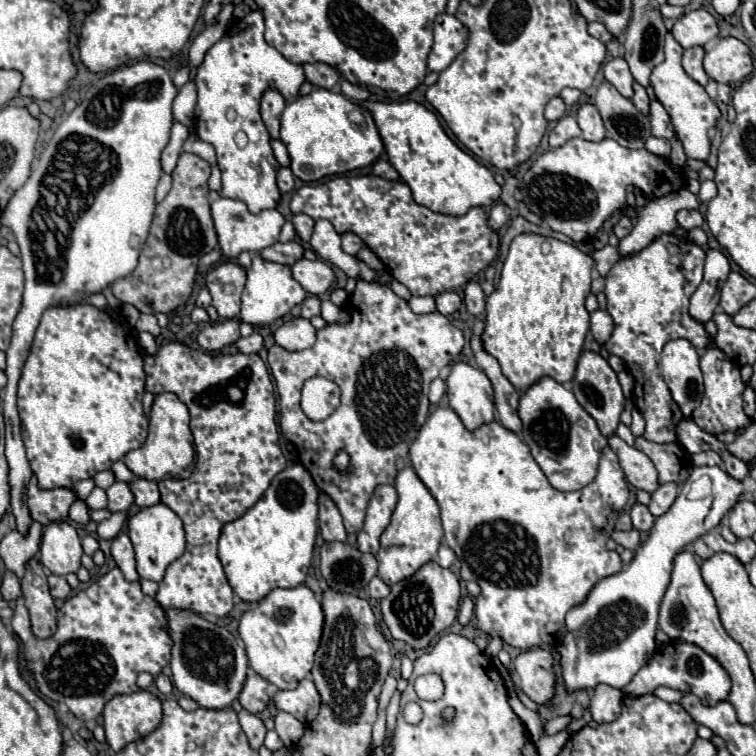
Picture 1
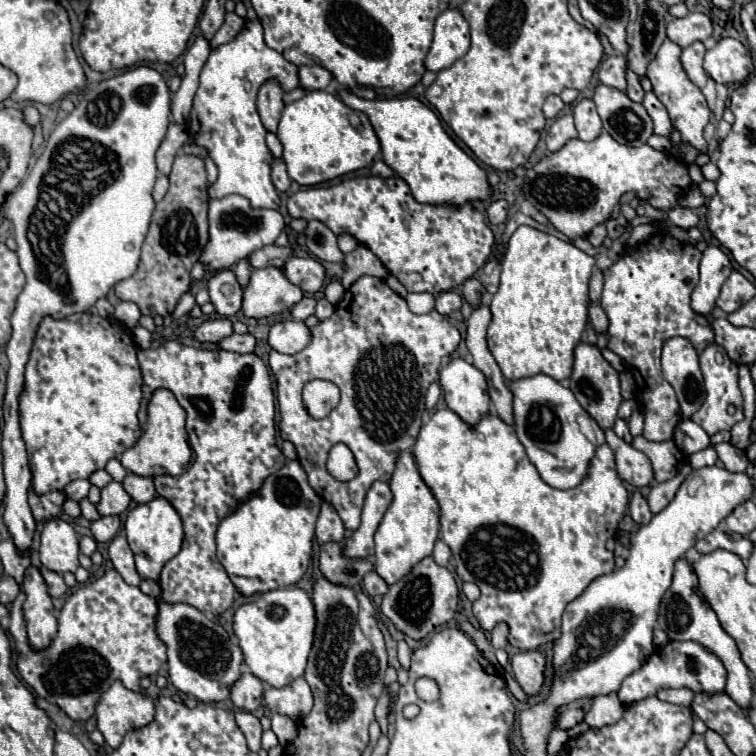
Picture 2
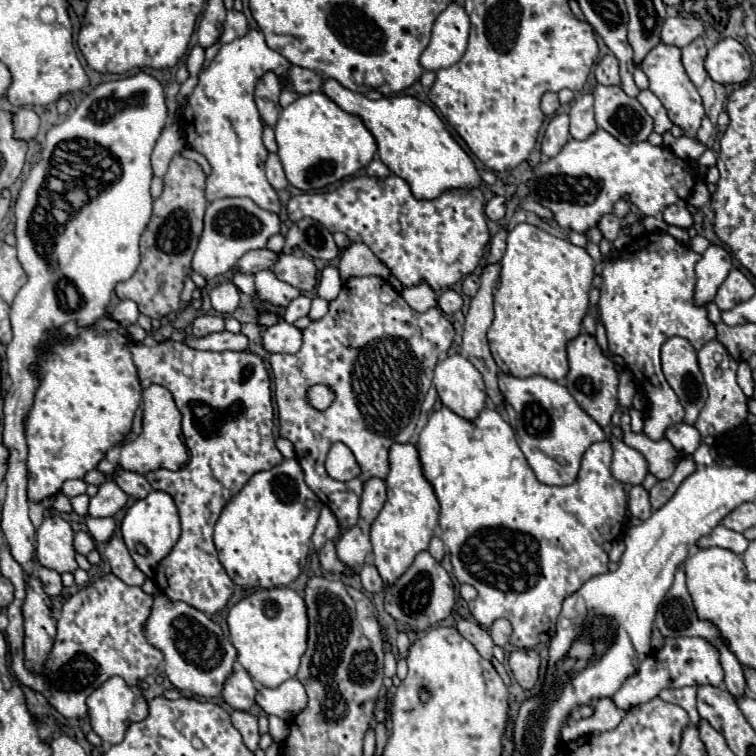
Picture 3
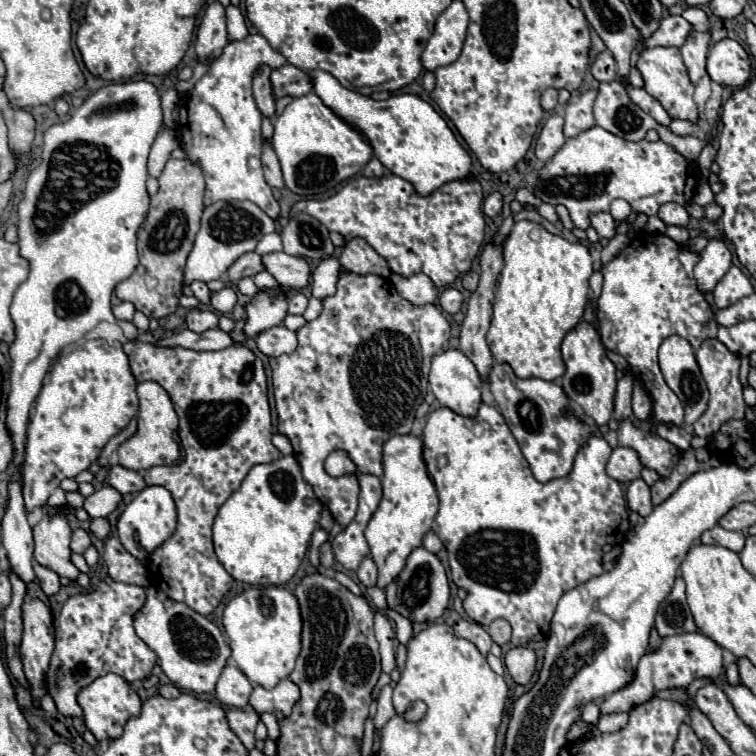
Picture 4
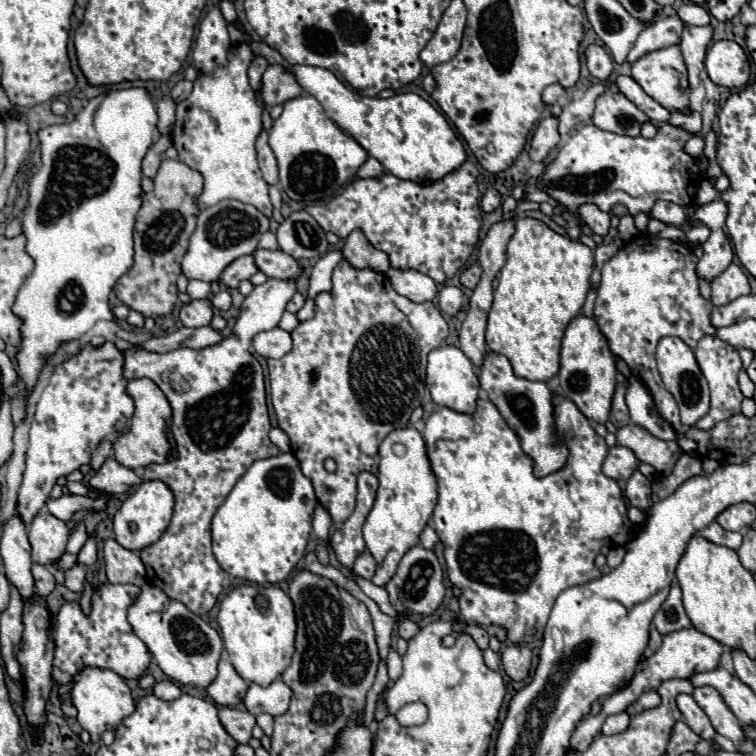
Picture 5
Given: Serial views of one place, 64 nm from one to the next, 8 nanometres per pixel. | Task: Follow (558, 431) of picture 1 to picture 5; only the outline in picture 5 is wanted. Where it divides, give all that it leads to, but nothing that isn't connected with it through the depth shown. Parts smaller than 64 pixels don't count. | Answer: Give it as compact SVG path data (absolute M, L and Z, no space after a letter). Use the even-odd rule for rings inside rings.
M492 350L486 352L482 366L478 368L478 380L480 388L488 392L490 402L500 410L508 426L518 434L522 448L532 456L536 468L536 476L546 476L548 472L556 472L560 464L564 464L564 456L568 456L566 446L560 442L554 430L554 418L552 418L552 390L544 382L532 382L526 378L518 378L512 374L512 366L506 356L496 354Z

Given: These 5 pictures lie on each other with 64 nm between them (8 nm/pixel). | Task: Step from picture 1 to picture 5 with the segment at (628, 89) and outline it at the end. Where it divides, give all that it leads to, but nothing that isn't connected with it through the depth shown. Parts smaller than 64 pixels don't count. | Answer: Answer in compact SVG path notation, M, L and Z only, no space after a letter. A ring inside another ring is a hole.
M590 44L584 54L586 54L586 66L592 72L592 76L600 80L608 80L612 72L612 56L602 46L596 44Z

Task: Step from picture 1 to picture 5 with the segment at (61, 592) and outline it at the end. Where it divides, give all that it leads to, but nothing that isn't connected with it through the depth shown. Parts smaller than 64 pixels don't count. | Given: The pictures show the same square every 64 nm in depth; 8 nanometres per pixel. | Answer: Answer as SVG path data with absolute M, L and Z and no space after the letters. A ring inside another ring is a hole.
M32 564L32 574L34 574L36 592L40 596L48 596L54 590L54 586L56 586L52 572L46 566L42 566L42 564Z

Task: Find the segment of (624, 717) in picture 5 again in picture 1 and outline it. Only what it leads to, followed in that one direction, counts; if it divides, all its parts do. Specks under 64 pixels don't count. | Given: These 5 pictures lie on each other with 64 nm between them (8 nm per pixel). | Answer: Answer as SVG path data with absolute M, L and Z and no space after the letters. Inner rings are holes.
M596 688L590 694L590 714L598 724L612 722L620 716L622 710L622 692L616 688Z

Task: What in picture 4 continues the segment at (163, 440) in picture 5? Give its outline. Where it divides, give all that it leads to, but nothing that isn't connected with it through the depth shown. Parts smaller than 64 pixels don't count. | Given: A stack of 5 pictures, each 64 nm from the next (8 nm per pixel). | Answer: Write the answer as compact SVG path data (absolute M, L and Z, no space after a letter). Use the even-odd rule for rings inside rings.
M140 382L136 386L136 394L140 400L138 410L138 430L132 438L128 438L118 448L120 466L130 470L144 470L160 464L174 464L180 458L180 446L176 442L176 412L172 408L172 400L164 388L156 382Z

